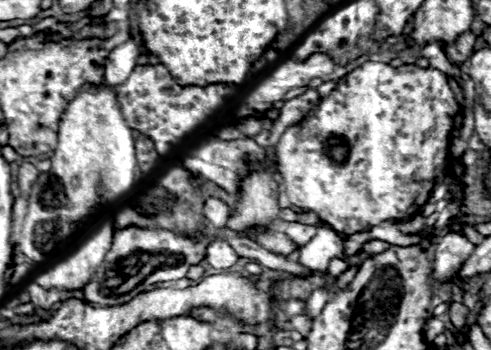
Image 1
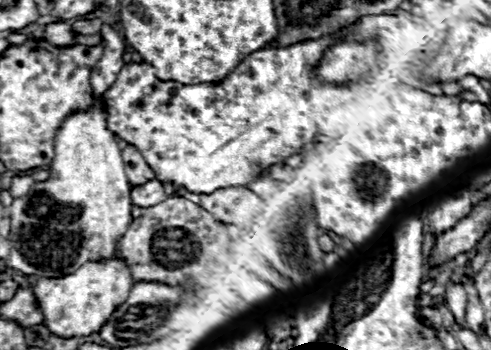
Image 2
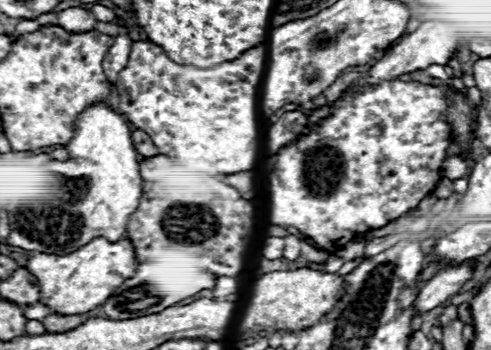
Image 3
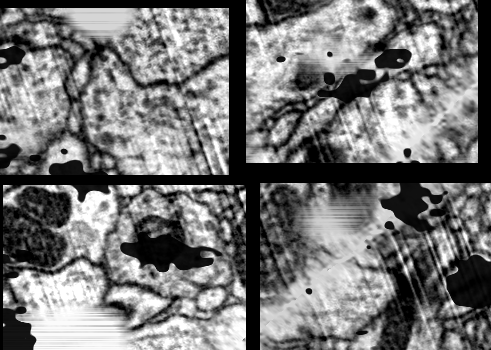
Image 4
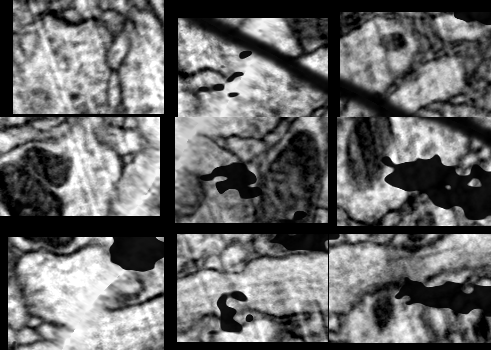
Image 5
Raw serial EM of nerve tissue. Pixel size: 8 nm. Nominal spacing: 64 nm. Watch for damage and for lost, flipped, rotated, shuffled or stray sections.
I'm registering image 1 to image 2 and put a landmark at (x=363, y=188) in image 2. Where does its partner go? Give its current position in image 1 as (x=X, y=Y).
(x=327, y=160)

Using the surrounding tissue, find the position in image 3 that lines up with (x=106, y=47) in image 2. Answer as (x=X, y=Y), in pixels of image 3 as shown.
(x=118, y=31)

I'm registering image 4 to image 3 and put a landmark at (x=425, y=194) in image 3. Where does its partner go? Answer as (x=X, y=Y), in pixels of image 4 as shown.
(x=455, y=193)

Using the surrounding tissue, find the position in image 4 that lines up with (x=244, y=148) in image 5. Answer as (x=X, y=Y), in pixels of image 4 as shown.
(x=216, y=203)

